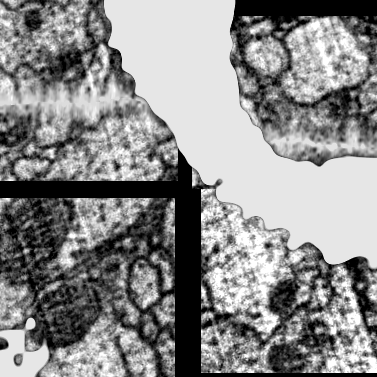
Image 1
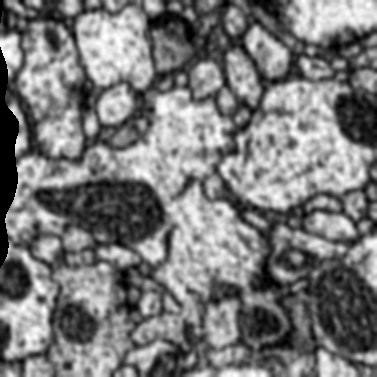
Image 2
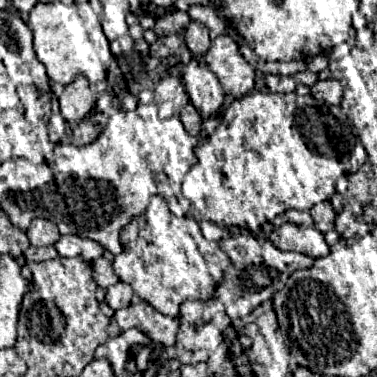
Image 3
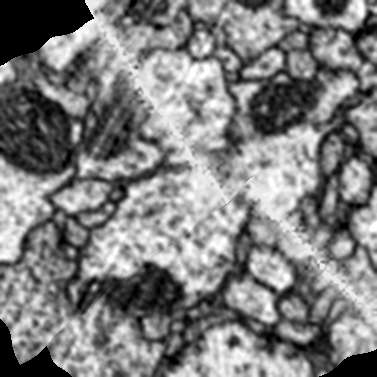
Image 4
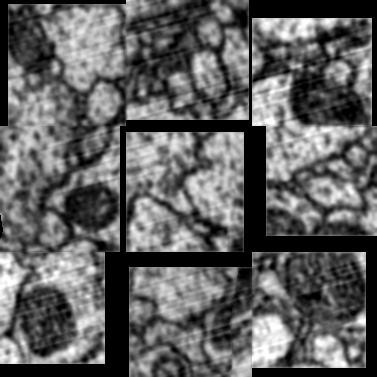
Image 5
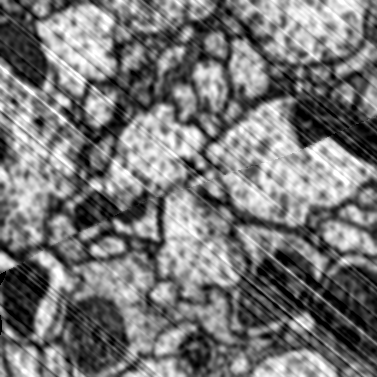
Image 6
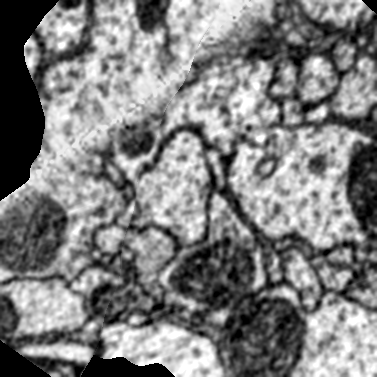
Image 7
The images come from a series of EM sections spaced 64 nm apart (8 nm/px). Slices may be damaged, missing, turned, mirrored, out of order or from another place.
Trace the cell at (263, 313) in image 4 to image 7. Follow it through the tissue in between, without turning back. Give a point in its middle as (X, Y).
(357, 96)

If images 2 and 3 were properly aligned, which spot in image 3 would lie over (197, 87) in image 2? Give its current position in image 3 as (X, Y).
(161, 106)

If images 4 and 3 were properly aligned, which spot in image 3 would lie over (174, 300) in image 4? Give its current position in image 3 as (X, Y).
(299, 103)

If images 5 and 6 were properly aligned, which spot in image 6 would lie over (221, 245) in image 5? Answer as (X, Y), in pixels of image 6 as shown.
(259, 238)

